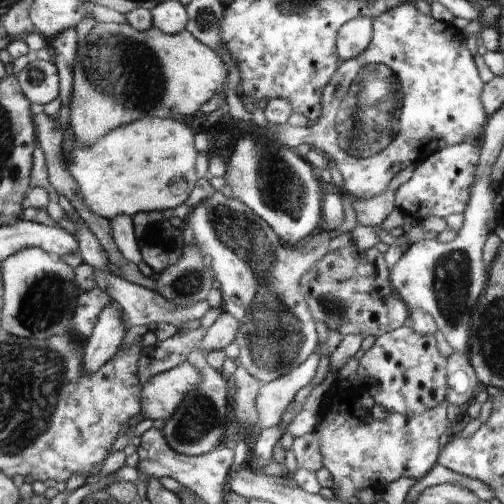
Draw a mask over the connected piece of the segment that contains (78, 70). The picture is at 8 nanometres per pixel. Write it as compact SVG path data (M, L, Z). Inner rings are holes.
M96 23L84 40L78 41L72 68L72 92L69 98L70 126L74 136L84 146L92 146L118 126L144 116L174 118L192 116L225 90L228 71L215 50L196 40L188 30L164 34L152 26L139 31L128 23Z

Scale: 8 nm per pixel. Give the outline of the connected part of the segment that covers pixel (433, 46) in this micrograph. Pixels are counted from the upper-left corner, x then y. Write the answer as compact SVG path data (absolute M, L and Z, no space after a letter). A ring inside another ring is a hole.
M415 3L399 4L396 8L380 14L378 18L373 18L373 35L372 42L368 48L350 60L339 62L339 68L336 69L336 78L332 78L332 82L328 84L328 90L323 90L324 95L324 118L320 118L320 122L316 121L307 127L295 127L290 124L272 124L265 128L266 136L270 136L272 140L276 140L279 144L284 144L288 148L296 151L300 144L309 144L312 149L321 151L332 164L337 165L340 174L342 174L343 185L340 190L343 194L350 194L356 199L369 199L384 194L384 190L388 187L392 178L398 172L410 166L410 164L419 164L427 156L438 149L446 148L446 146L456 146L462 143L474 143L478 136L482 136L484 132L484 124L486 124L486 111L482 108L482 80L478 76L478 70L474 66L474 60L466 48L466 36L462 34L462 29L457 28L453 24L442 22L440 19L434 20L432 16L426 16L422 12L418 12L414 8Z

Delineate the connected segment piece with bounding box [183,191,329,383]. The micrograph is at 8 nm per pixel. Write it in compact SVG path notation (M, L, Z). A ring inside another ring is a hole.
M214 191L208 200L193 204L183 226L190 226L193 240L210 256L210 266L214 268L214 274L220 284L222 310L238 320L238 330L233 341L239 348L238 360L241 366L260 383L276 380L298 369L318 346L310 308L299 291L300 278L312 268L312 264L328 253L329 242L324 242L308 252L292 248L286 250L282 248L282 240L278 238L278 234L263 218L243 202L233 197L226 198L222 191Z

